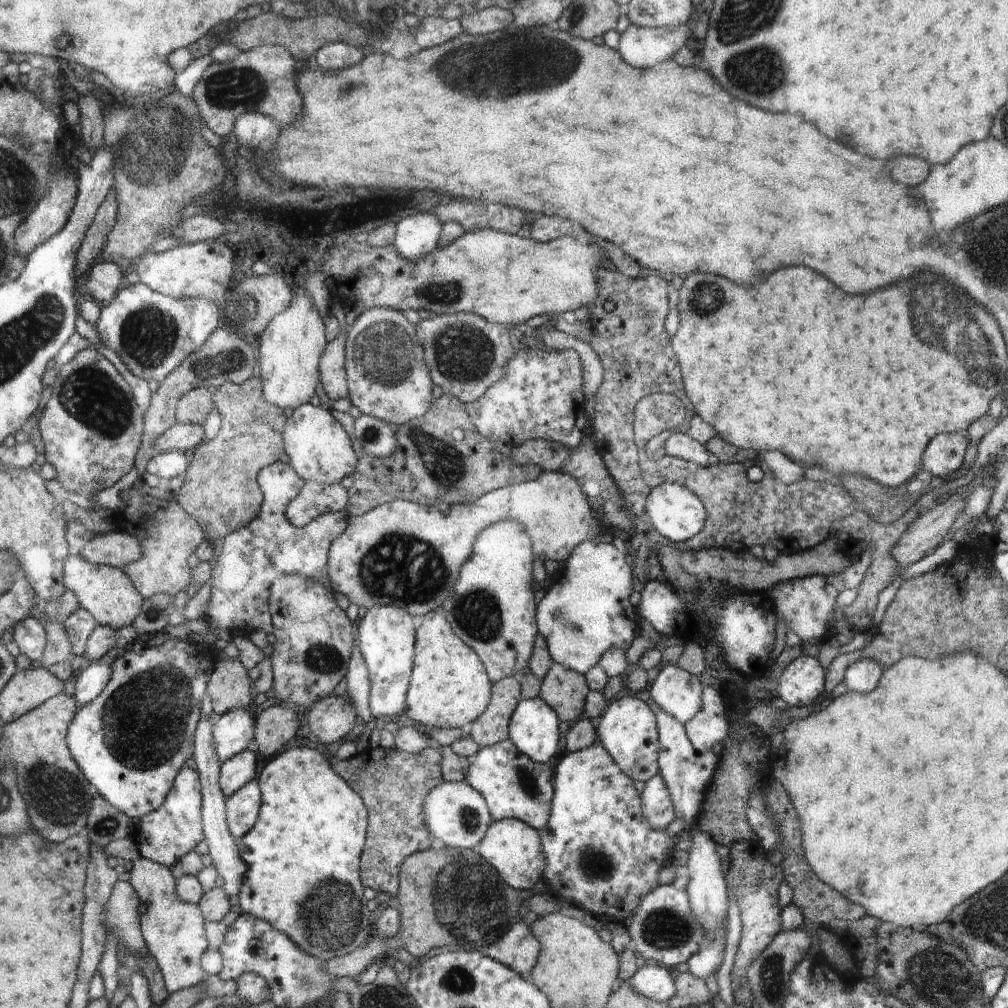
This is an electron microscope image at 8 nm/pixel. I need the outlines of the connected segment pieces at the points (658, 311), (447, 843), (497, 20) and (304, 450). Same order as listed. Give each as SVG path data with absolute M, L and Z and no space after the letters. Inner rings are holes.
M610 265L595 270L598 280L598 295L587 304L588 322L592 325L590 346L598 355L603 368L603 381L596 391L594 406L594 443L603 458L608 472L619 486L627 509L634 516L644 512L646 496L650 486L640 472L638 452L632 434L632 410L641 398L650 393L670 393L677 396L685 408L684 422L670 432L686 433L692 417L694 405L688 398L685 384L682 384L680 366L676 353L666 336L666 314L668 314L668 283L660 276L625 277Z
M444 781L432 790L425 799L423 820L428 832L435 838L435 844L451 850L468 850L482 842L488 827L494 822L487 800L466 781Z
M488 7L483 11L473 12L460 20L463 32L468 35L485 35L501 31L513 22L513 13L498 7Z
M303 404L288 412L283 436L290 464L304 480L327 485L338 484L344 476L351 476L357 467L358 458L352 450L348 434L332 418L330 410L322 406Z

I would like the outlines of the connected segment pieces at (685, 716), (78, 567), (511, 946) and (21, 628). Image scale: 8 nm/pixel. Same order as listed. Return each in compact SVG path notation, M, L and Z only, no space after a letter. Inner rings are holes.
M668 665L656 676L647 696L668 715L688 723L703 708L700 679L678 665Z
M71 555L67 560L66 584L76 592L80 602L97 618L100 625L113 626L115 629L134 625L143 614L146 598L136 586L132 577L121 567L99 565L82 555Z
M524 921L515 924L502 939L486 948L485 953L521 975L529 976L540 952L540 942Z
M28 615L13 632L15 642L21 652L31 660L41 660L49 645L49 634L45 624L38 618Z

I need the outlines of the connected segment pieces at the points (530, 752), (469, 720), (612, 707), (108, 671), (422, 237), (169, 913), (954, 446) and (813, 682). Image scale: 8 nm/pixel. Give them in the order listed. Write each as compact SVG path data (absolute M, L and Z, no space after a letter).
M539 696L524 699L511 716L510 739L520 752L533 761L550 763L558 750L556 711Z
M440 610L421 618L417 631L416 672L411 672L405 721L418 727L467 729L488 708L490 680L480 657L451 628Z
M632 694L612 699L606 714L600 719L597 738L620 770L632 780L646 782L659 774L659 729L655 712L651 707Z
M95 661L76 680L77 698L80 707L97 699L113 679L115 668L104 661Z
M432 210L406 216L396 223L393 246L404 258L418 260L439 246L442 227Z
M143 856L132 863L129 869L130 883L136 888L140 901L147 905L146 912L140 916L140 927L148 948L159 960L167 987L172 993L177 993L186 987L202 985L208 975L203 967L203 958L211 948L206 932L208 920L202 907L182 900L178 892L178 878L168 865Z
M966 432L936 435L923 452L922 470L931 472L934 478L951 475L960 468L968 444Z
M808 655L796 657L781 672L777 682L777 695L784 705L812 706L824 690L824 670L818 659Z

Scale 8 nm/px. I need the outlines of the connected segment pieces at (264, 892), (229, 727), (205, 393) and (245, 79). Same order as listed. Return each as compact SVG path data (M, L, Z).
M294 747L285 752L281 752L278 756L273 757L263 768L258 781L261 786L263 804L261 805L259 820L255 824L252 831L239 841L240 860L244 861L246 870L244 878L241 880L239 902L242 912L251 914L253 917L260 917L274 925L278 930L284 931L303 951L310 953L313 957L318 957L326 962L328 959L334 959L342 955L347 955L352 950L358 950L358 946L366 940L368 930L366 932L354 932L354 930L364 930L366 922L364 922L364 910L366 904L360 902L362 898L361 877L361 856L363 854L362 846L366 836L366 824L368 824L368 814L366 814L366 806L362 802L363 797L359 795L335 771L330 768L328 760L318 752L309 747Z
M235 708L218 718L215 730L217 747L223 762L239 755L254 732L254 716L250 710Z
M198 387L179 402L177 419L184 425L206 424L217 404L208 387Z
M263 45L249 51L242 51L240 56L229 63L214 63L203 73L193 92L193 98L200 107L204 121L216 134L222 138L233 140L235 124L243 112L259 112L272 117L276 124L282 128L293 122L303 114L303 96L296 90L295 76L296 62L291 52L278 45Z

